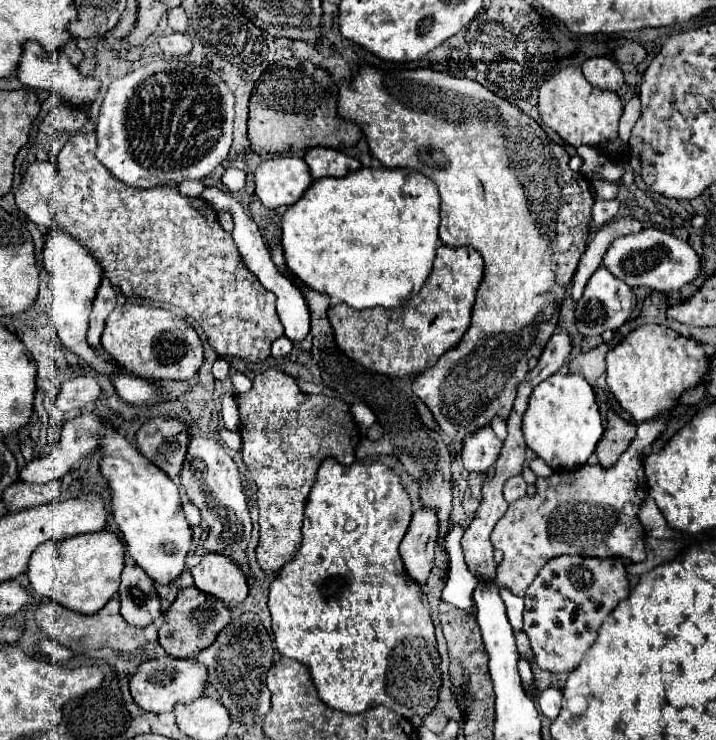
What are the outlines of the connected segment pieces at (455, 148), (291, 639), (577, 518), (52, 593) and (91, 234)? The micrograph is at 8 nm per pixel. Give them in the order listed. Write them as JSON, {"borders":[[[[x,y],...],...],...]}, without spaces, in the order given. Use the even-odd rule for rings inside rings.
{"borders":[[[[362,66],[360,74],[356,78],[352,78],[348,84],[340,86],[340,98],[338,98],[338,108],[340,108],[340,116],[348,118],[352,122],[356,122],[362,130],[364,136],[368,140],[370,152],[374,158],[378,158],[382,162],[382,166],[386,168],[412,168],[422,172],[426,178],[430,178],[440,194],[440,240],[446,246],[458,248],[458,246],[472,246],[476,252],[482,254],[484,258],[484,278],[480,282],[478,294],[476,294],[476,302],[474,302],[474,310],[472,310],[472,324],[466,330],[464,338],[460,340],[460,348],[452,348],[446,354],[440,356],[440,360],[436,362],[434,368],[428,368],[424,372],[418,374],[418,378],[412,384],[414,394],[430,408],[430,412],[434,414],[434,420],[438,422],[438,426],[452,438],[452,440],[466,440],[468,436],[472,436],[476,430],[488,426],[492,422],[494,416],[500,418],[508,418],[508,414],[512,412],[512,404],[516,398],[516,388],[518,384],[526,378],[528,372],[528,360],[532,356],[540,356],[544,350],[544,344],[550,340],[550,336],[554,334],[554,328],[558,324],[558,308],[564,300],[566,288],[572,284],[572,276],[576,272],[578,260],[582,256],[582,252],[586,250],[586,240],[590,234],[590,222],[592,222],[592,206],[594,206],[594,198],[590,194],[590,182],[580,174],[580,172],[572,172],[568,166],[568,154],[566,150],[552,142],[548,138],[548,134],[538,126],[538,122],[534,118],[530,118],[526,112],[514,108],[510,102],[506,102],[504,98],[498,98],[496,94],[492,94],[488,88],[484,88],[482,84],[468,80],[468,78],[456,78],[450,74],[442,74],[442,72],[434,72],[430,68],[416,68],[416,70],[396,70],[396,72],[384,72],[384,70],[376,70],[372,66]],[[454,94],[458,94],[462,100],[470,100],[472,106],[462,106],[458,102],[454,102]]],[[[324,460],[318,468],[318,478],[310,490],[308,502],[306,502],[306,514],[304,514],[304,524],[302,524],[302,546],[296,554],[296,558],[286,564],[280,574],[274,578],[270,584],[270,594],[268,594],[268,610],[272,616],[272,634],[274,634],[274,644],[276,650],[292,660],[298,660],[300,664],[308,666],[310,678],[318,690],[318,696],[326,706],[332,706],[336,710],[348,712],[348,714],[358,714],[362,710],[368,710],[376,704],[388,706],[396,714],[410,718],[412,714],[426,716],[430,710],[434,710],[438,702],[438,690],[440,690],[440,656],[436,650],[436,636],[434,636],[434,624],[430,618],[428,608],[422,604],[420,596],[420,586],[412,584],[412,580],[406,576],[404,564],[398,554],[398,546],[408,530],[410,518],[412,518],[412,504],[406,494],[406,490],[400,484],[400,478],[384,464],[379,461],[372,464],[352,464],[352,466],[342,466],[336,460]]],[[[668,414],[656,422],[638,424],[638,436],[612,468],[584,464],[574,470],[554,472],[548,478],[538,478],[534,496],[524,496],[508,506],[508,512],[492,532],[492,546],[504,552],[502,564],[496,568],[494,582],[498,588],[508,588],[514,596],[524,596],[538,570],[554,556],[620,556],[630,562],[644,562],[644,526],[638,520],[638,508],[646,498],[648,486],[638,450],[642,442],[654,442],[664,428]]],[[[108,530],[76,534],[60,542],[48,540],[32,552],[28,562],[28,580],[40,596],[58,602],[72,612],[94,614],[116,594],[124,568],[124,554],[126,548],[122,540],[118,534]]],[[[88,132],[88,134],[76,134],[72,136],[66,146],[60,150],[58,154],[58,180],[60,180],[60,188],[58,192],[50,198],[50,210],[54,214],[54,220],[64,228],[68,230],[70,234],[76,234],[76,238],[80,238],[80,242],[84,242],[92,254],[96,254],[96,258],[100,258],[100,264],[104,266],[104,276],[110,280],[110,284],[114,288],[118,288],[124,296],[140,296],[140,298],[150,298],[154,302],[160,302],[160,304],[172,304],[176,308],[182,308],[188,316],[196,318],[196,322],[204,328],[204,334],[208,338],[208,344],[220,354],[220,356],[234,356],[234,358],[242,358],[242,360],[248,360],[248,362],[264,362],[268,356],[270,356],[270,346],[276,338],[284,336],[284,328],[280,324],[280,318],[276,314],[276,296],[272,292],[268,292],[260,280],[246,268],[246,264],[242,262],[240,258],[240,252],[236,250],[236,244],[232,240],[232,236],[228,232],[222,230],[222,226],[218,224],[218,216],[216,216],[216,210],[206,204],[202,198],[188,198],[188,196],[182,196],[178,186],[172,184],[172,186],[154,186],[154,188],[132,188],[132,186],[126,186],[124,182],[120,182],[118,178],[114,178],[106,166],[102,162],[98,162],[96,158],[96,134]]]]}

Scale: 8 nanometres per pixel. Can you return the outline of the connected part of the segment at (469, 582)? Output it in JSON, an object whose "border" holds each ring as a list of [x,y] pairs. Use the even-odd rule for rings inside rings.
{"border":[[[452,526],[452,530],[446,536],[446,548],[450,556],[450,570],[448,570],[448,584],[442,590],[442,600],[458,606],[464,612],[474,612],[474,590],[480,584],[478,578],[468,570],[462,554],[462,540],[464,528]]]}

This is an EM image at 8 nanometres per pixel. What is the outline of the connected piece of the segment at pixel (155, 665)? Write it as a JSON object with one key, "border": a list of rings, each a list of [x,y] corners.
{"border":[[[164,656],[164,658],[146,660],[138,666],[136,674],[130,678],[130,694],[132,694],[134,702],[142,710],[154,712],[154,714],[172,712],[174,704],[188,704],[188,702],[200,698],[206,686],[208,686],[208,668],[200,662],[196,662],[194,658]]]}

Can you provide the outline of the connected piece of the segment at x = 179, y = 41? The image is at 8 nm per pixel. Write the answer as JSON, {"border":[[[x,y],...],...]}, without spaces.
{"border":[[[168,34],[160,38],[160,48],[168,56],[184,56],[192,50],[192,40],[186,34]]]}

